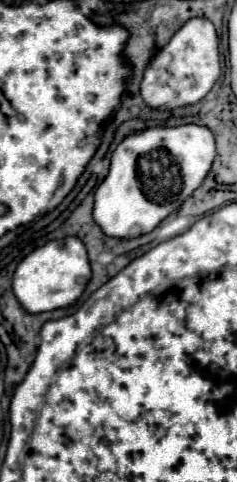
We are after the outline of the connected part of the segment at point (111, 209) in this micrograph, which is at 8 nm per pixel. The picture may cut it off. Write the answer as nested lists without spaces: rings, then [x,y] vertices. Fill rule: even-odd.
[[[155,127],[129,135],[111,157],[109,175],[95,191],[93,219],[107,237],[133,239],[153,231],[203,183],[215,159],[215,139],[207,127]]]

